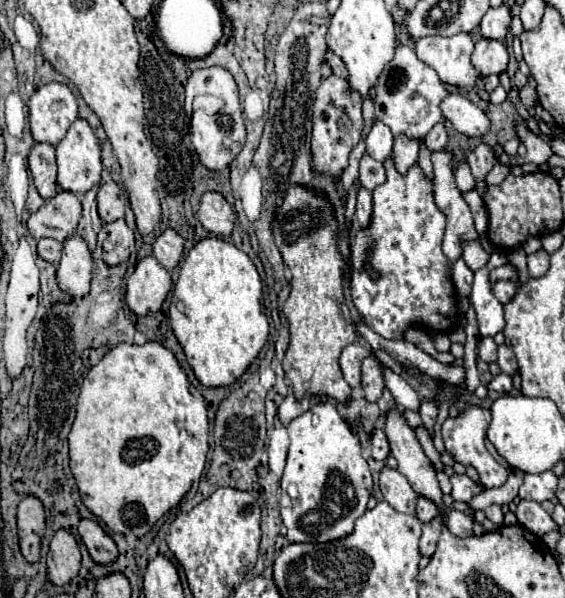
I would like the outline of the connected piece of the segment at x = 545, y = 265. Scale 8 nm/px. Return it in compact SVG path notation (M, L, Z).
M539 250L531 256L527 256L527 268L529 268L531 278L545 276L547 270L549 270L549 254L545 250Z

